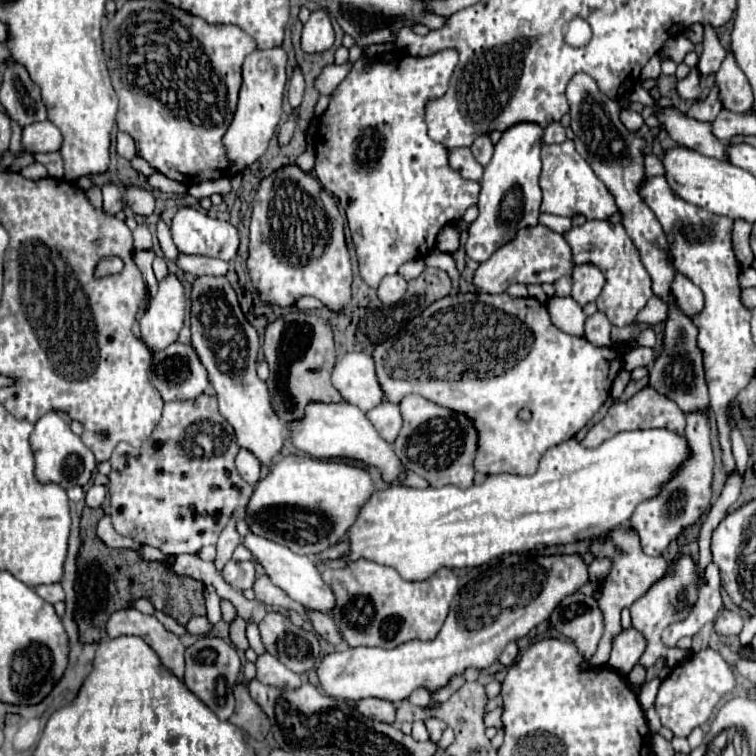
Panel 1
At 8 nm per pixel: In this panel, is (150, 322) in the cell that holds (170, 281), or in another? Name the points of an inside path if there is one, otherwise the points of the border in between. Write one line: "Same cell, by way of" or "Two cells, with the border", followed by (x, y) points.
Same cell, by way of (156, 302)

